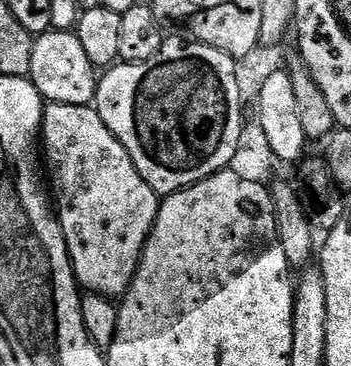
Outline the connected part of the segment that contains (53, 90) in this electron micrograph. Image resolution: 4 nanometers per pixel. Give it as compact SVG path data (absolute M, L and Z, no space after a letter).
M51 29L33 41L32 50L30 79L45 103L57 102L71 106L92 106L95 103L98 70L86 54L76 32Z

